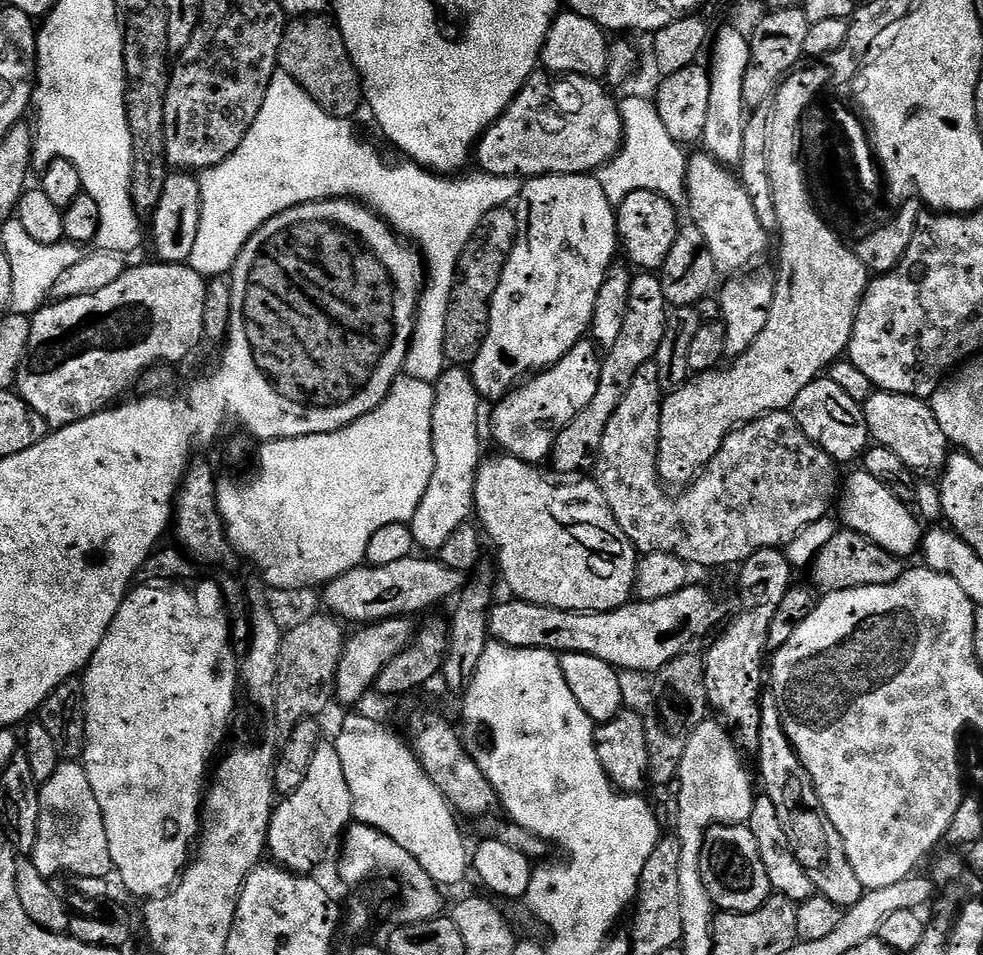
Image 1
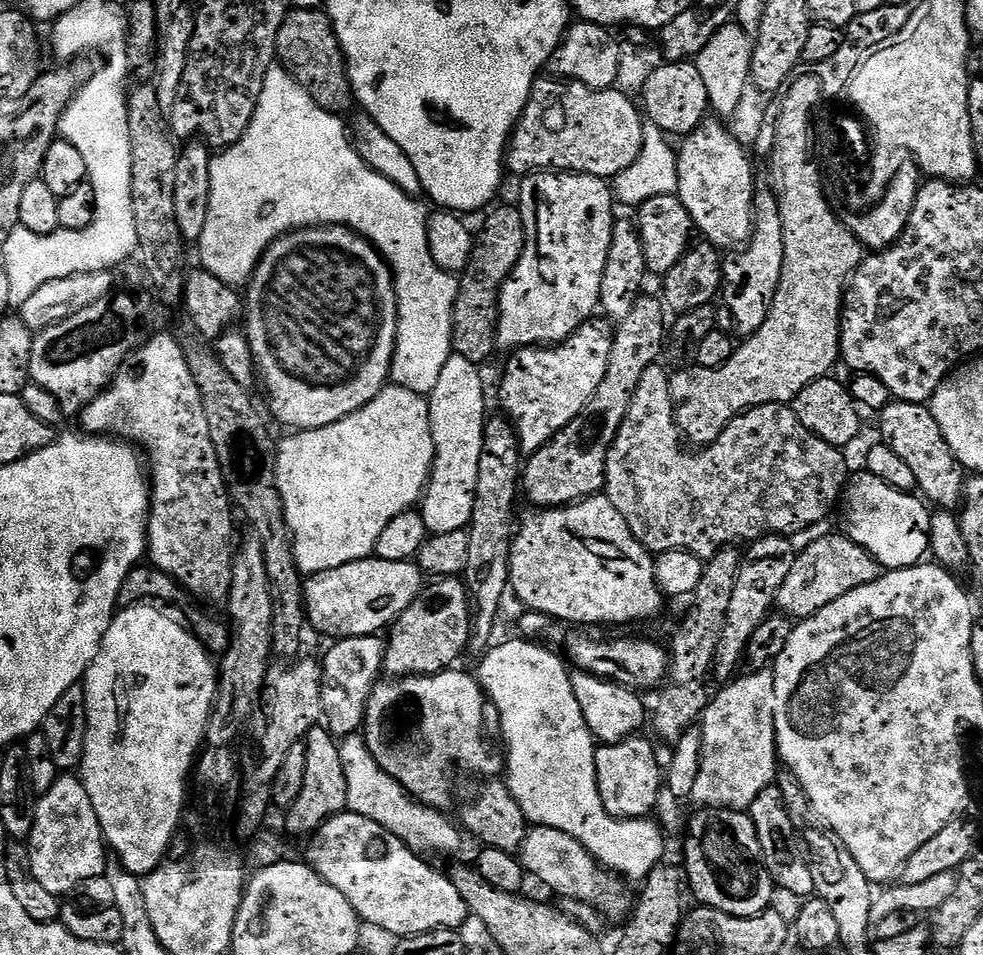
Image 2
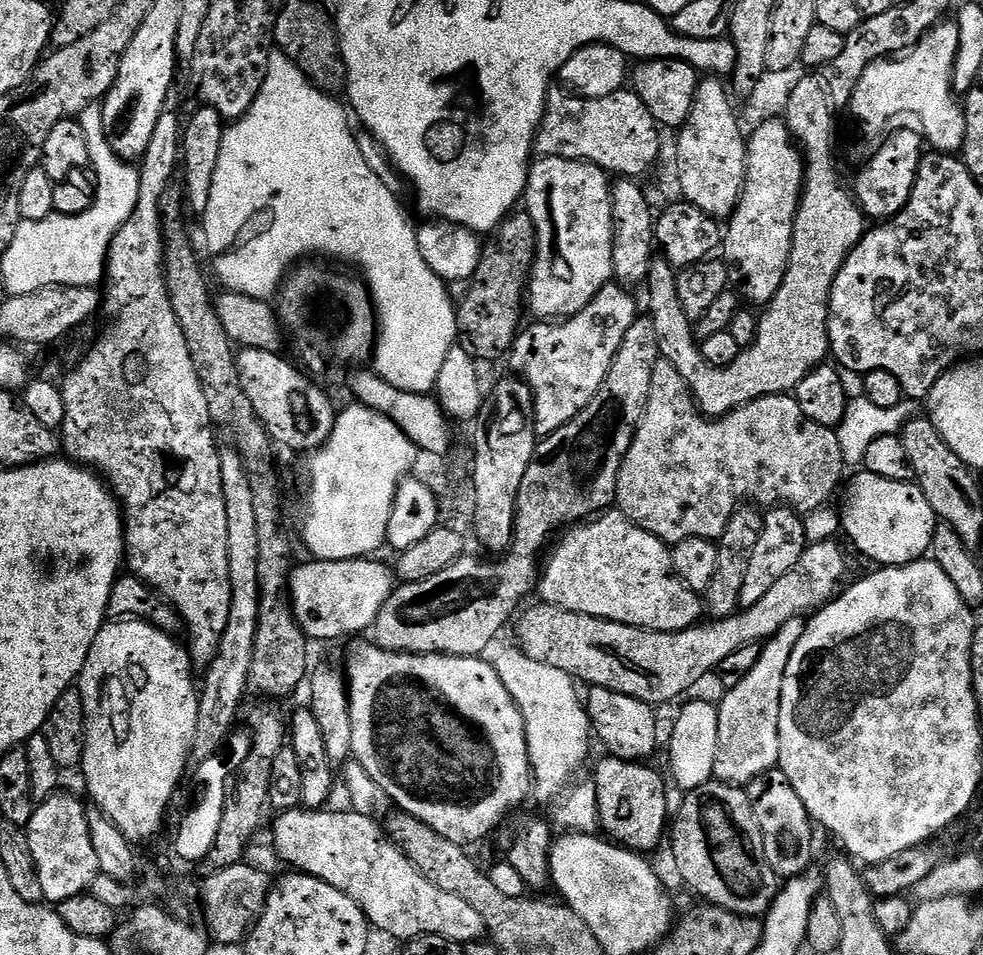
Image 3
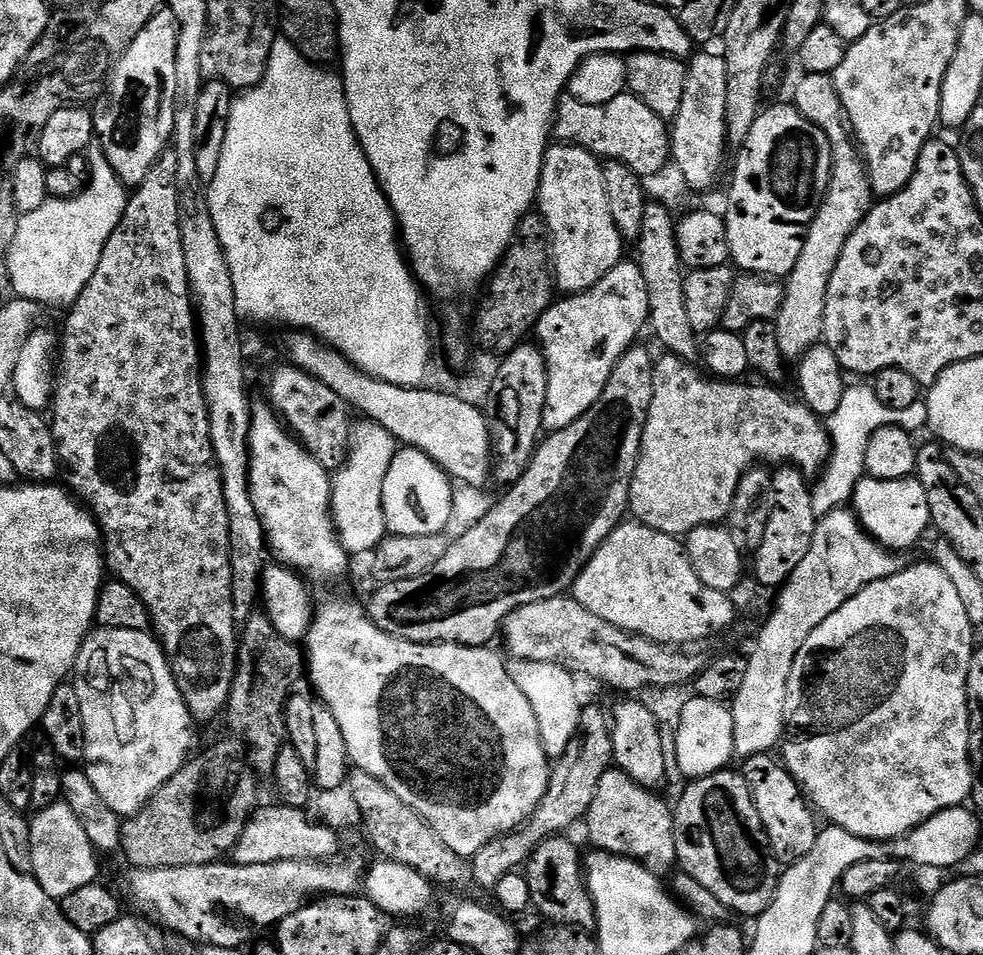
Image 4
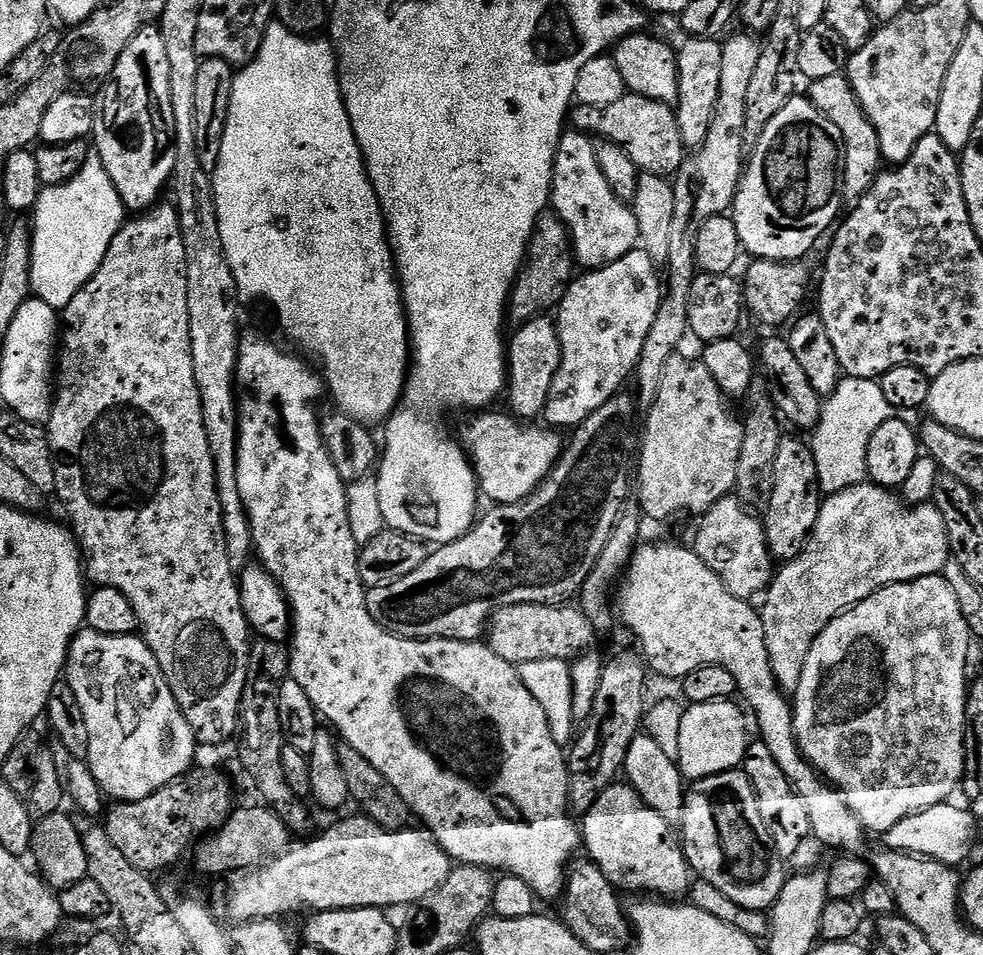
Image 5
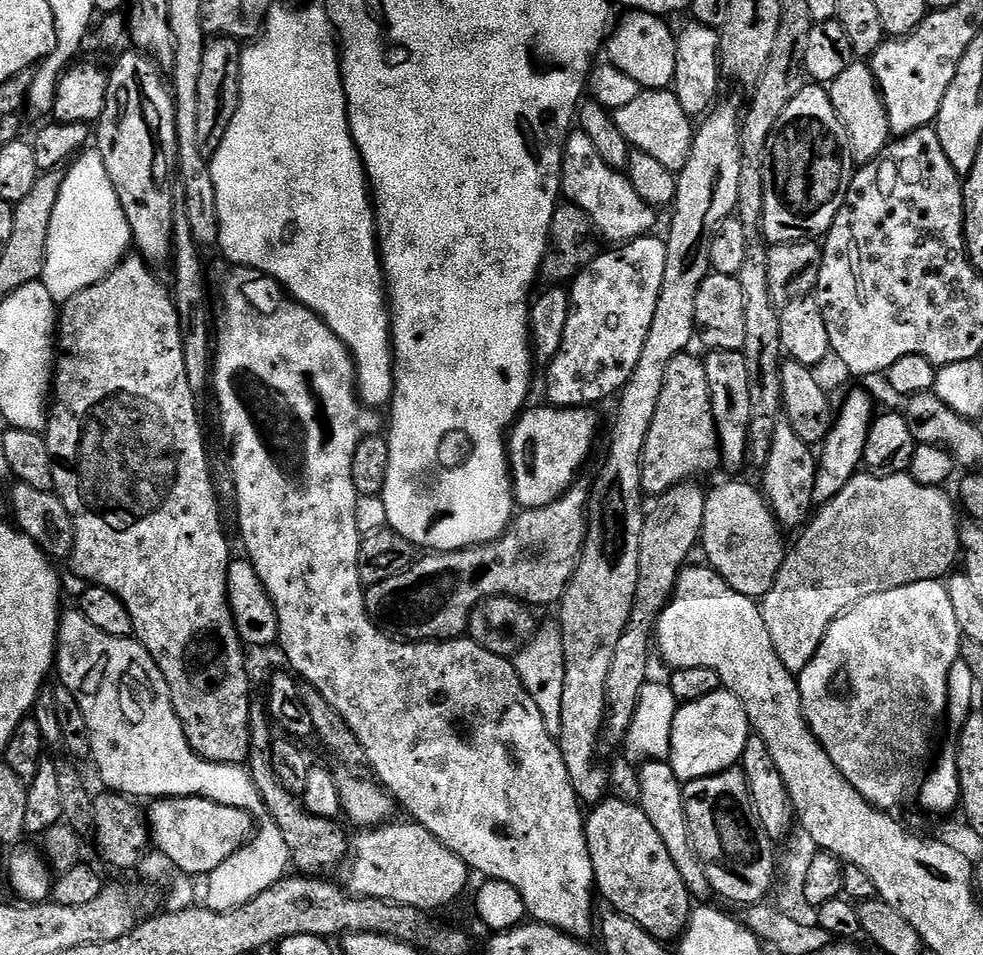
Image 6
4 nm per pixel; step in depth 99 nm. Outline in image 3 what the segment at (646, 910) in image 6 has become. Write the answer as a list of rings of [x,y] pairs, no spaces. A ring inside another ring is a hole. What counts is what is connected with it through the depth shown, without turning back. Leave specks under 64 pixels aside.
[[[605,755],[603,759],[596,764],[594,781],[596,809],[600,815],[599,827],[602,832],[604,828],[603,835],[633,852],[654,851],[670,828],[668,788],[664,785],[663,778],[654,769],[647,768],[649,765],[644,762],[609,755]]]

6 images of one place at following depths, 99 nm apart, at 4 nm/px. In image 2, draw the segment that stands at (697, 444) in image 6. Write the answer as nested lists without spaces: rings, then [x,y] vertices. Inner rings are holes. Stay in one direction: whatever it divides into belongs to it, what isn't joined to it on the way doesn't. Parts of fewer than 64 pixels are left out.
[[[657,362],[646,366],[646,371],[642,373],[642,378],[638,381],[638,390],[634,390],[630,410],[626,410],[626,418],[622,422],[614,442],[608,447],[606,474],[604,475],[602,489],[603,495],[608,497],[608,500],[614,506],[614,510],[618,510],[618,514],[622,514],[622,518],[626,518],[626,526],[632,531],[634,538],[641,546],[647,548],[653,554],[684,548],[688,552],[693,552],[699,560],[707,562],[710,558],[714,558],[714,554],[718,554],[718,550],[740,542],[736,540],[751,542],[769,534],[801,532],[804,528],[809,528],[812,524],[827,520],[833,515],[835,506],[843,495],[844,485],[846,485],[850,476],[844,456],[846,454],[841,449],[834,447],[822,438],[818,438],[810,430],[806,430],[806,426],[802,426],[802,422],[798,422],[798,414],[794,414],[794,410],[789,405],[763,404],[757,408],[751,408],[748,412],[743,412],[738,418],[734,418],[725,426],[720,437],[712,444],[701,447],[699,450],[689,450],[682,443],[680,427],[676,424],[676,407],[670,394],[670,376],[667,371],[664,373],[662,365],[663,363]]]

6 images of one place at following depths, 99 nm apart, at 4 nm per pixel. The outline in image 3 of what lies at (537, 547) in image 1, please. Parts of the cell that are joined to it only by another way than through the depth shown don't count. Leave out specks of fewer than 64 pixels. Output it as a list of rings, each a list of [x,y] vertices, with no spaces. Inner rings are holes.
[[[609,510],[587,522],[569,527],[560,538],[556,549],[555,544],[551,549],[553,552],[548,565],[545,568],[543,565],[538,576],[538,596],[540,592],[539,599],[543,603],[659,632],[681,632],[693,627],[705,615],[701,597],[690,591],[673,573],[671,547],[663,540],[654,538],[654,534],[638,528],[619,510]]]

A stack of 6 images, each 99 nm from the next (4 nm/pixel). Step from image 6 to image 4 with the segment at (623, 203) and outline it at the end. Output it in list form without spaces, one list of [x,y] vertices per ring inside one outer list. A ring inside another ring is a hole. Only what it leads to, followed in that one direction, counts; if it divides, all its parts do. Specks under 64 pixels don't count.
[[[553,143],[544,155],[544,165],[540,175],[540,194],[538,211],[543,216],[550,237],[550,255],[554,284],[561,293],[575,294],[590,290],[614,266],[621,263],[620,256],[626,248],[626,242],[620,237],[618,226],[614,226],[614,214],[610,214],[610,202],[606,202],[606,182],[602,178],[603,163],[592,153],[573,144]]]

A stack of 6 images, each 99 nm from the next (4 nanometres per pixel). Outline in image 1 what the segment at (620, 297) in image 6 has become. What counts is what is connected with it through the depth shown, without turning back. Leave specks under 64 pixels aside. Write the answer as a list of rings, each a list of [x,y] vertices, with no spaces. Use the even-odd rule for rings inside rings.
[[[585,338],[578,341],[571,350],[558,362],[554,362],[549,368],[545,368],[533,375],[527,382],[521,383],[512,389],[501,400],[495,401],[492,412],[492,436],[500,447],[501,453],[518,458],[524,464],[540,466],[551,457],[558,434],[586,410],[587,404],[592,401],[594,394],[598,394],[598,378],[602,363],[601,349]]]

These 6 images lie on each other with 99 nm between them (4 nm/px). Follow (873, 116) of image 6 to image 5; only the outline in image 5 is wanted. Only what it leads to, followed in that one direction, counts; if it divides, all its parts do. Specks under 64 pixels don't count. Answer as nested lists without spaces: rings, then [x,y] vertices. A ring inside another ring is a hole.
[[[834,74],[831,78],[818,78],[811,81],[810,90],[806,95],[838,130],[842,130],[844,143],[844,159],[842,161],[842,196],[845,201],[855,202],[874,186],[877,176],[882,171],[884,155],[880,149],[880,135],[874,130],[872,120],[864,112],[864,107],[858,102],[854,90],[850,86],[847,75]]]

